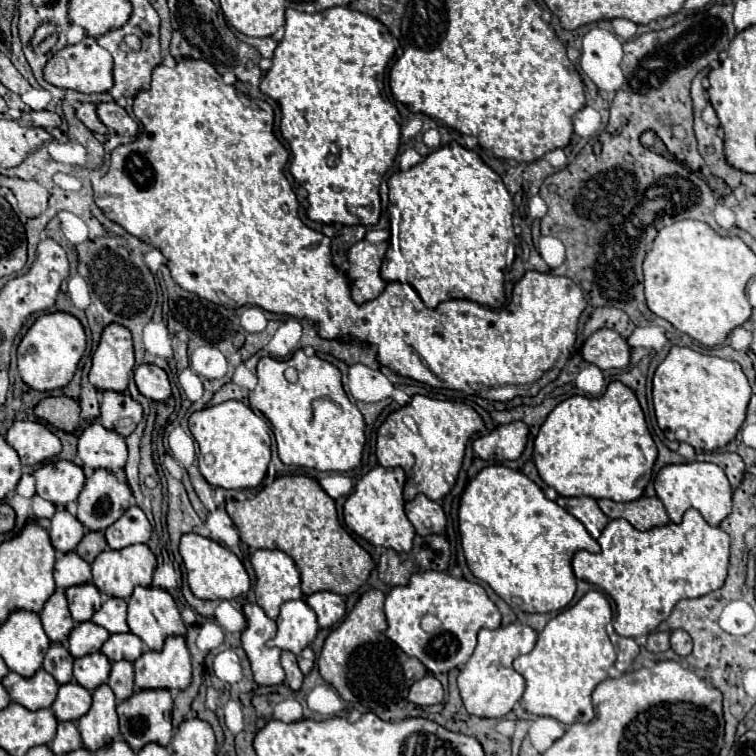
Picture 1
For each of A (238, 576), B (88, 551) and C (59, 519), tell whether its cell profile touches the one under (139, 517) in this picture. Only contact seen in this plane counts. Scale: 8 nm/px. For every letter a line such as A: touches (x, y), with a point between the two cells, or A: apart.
A: apart
B: touches (105, 539)
C: apart

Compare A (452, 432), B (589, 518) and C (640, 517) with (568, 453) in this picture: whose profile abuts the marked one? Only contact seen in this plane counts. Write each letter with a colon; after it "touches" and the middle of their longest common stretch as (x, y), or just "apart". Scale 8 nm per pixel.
A: apart
B: touches (576, 496)
C: touches (619, 501)

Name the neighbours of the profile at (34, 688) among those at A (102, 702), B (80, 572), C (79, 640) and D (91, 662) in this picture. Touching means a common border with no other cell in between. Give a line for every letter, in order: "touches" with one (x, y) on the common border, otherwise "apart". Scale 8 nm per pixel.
A: apart
B: apart
C: apart
D: apart

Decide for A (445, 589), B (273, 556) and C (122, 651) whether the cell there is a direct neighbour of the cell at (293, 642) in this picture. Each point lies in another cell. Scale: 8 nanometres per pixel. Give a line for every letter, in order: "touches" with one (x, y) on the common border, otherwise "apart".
A: apart
B: touches (285, 602)
C: apart

